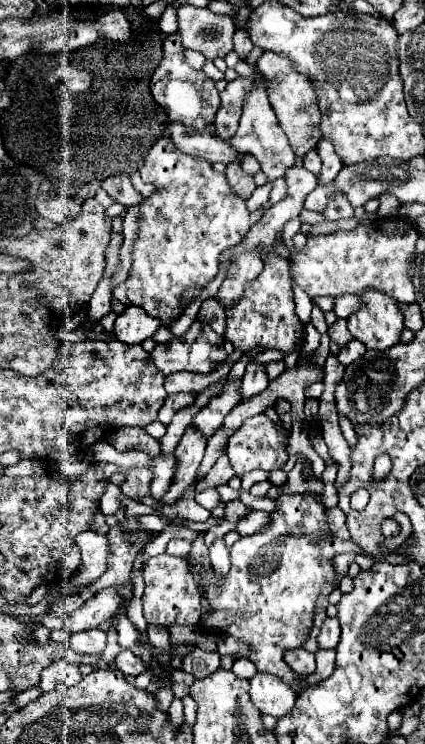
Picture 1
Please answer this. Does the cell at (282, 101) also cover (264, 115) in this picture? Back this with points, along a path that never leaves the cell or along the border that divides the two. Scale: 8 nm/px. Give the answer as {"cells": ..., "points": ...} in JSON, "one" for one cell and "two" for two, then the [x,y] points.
{"cells":"two","points":[[258,73],[262,74],[265,78],[269,101],[296,157]]}

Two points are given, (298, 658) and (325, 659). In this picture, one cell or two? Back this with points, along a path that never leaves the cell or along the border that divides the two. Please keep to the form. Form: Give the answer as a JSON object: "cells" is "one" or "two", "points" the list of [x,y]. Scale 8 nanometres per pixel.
{"cells":"two","points":[[298,676],[309,676],[315,673],[315,654]]}

